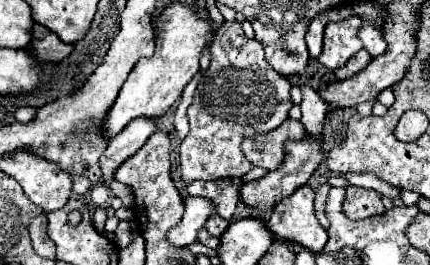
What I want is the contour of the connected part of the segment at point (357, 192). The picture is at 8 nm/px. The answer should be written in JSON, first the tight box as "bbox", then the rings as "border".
{"bbox":[342,187,372,219],"border":[[[350,187],[342,203],[342,211],[348,219],[372,217],[372,191],[362,187]]]}

